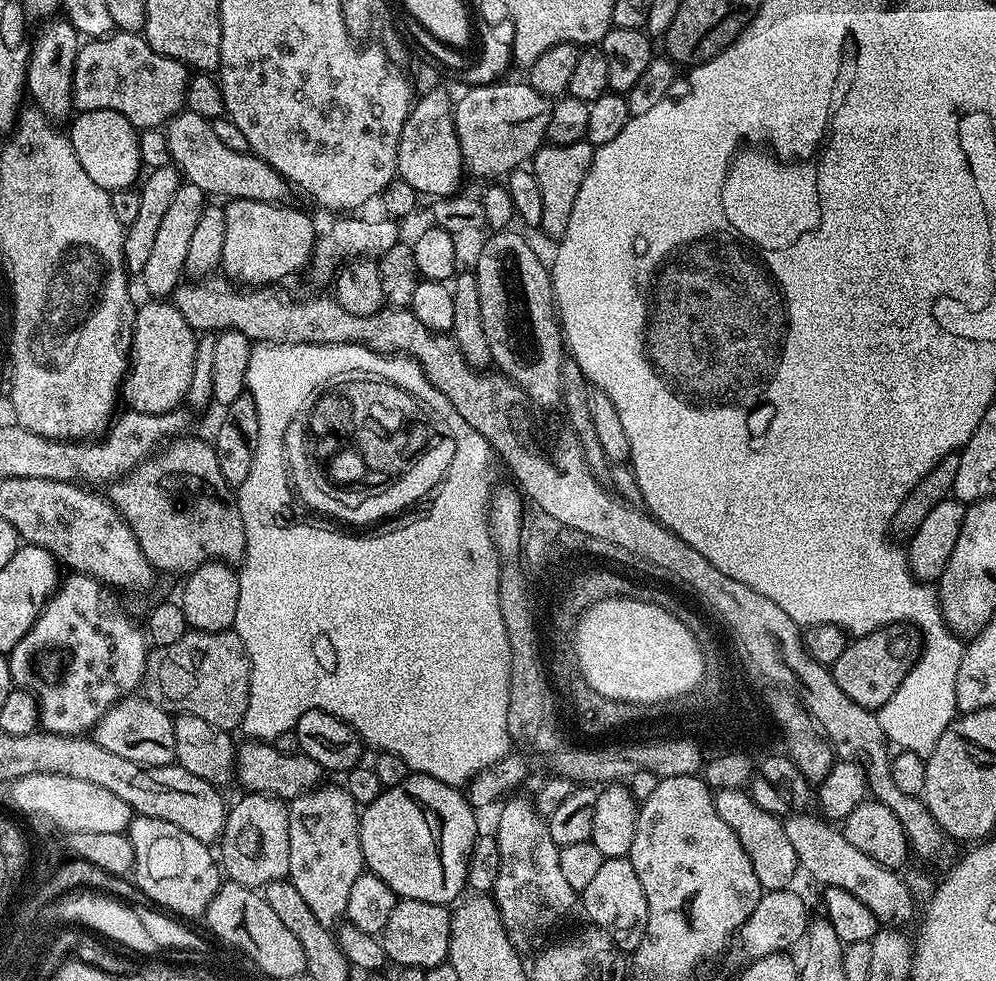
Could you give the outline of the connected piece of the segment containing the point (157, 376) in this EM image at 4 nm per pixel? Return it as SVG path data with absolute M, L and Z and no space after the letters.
M148 302L136 312L136 321L131 321L132 344L130 340L130 363L122 381L122 400L133 412L142 414L162 414L179 409L188 395L190 377L194 375L194 350L198 339L197 333L182 318L175 303Z

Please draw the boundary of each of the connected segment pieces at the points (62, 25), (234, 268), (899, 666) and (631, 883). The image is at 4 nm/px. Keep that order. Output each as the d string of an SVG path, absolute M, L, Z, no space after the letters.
M64 18L49 19L40 30L40 37L36 41L33 39L30 44L26 92L30 100L32 96L31 103L43 111L50 121L59 122L58 120L64 119L67 121L68 112L73 111L72 71L81 41L78 39L76 27Z
M229 199L223 205L226 214L226 242L222 246L220 268L223 275L240 286L276 286L287 276L292 276L300 267L312 259L312 249L316 247L318 228L304 212L296 208L284 208L283 203L267 204L261 200Z
M889 624L865 636L855 637L842 650L842 654L830 665L831 683L846 694L858 706L869 710L879 710L894 694L906 678L918 655L918 632L907 624Z
M628 856L605 858L596 877L582 893L582 908L583 904L585 914L599 931L608 935L613 949L635 953L646 930L646 890L642 890L642 882L638 882L638 873Z

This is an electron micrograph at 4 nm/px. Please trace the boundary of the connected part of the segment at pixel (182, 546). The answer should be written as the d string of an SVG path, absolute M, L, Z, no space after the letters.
M184 434L165 443L133 472L113 480L106 496L124 517L134 538L138 538L138 546L153 569L187 574L212 560L243 561L246 534L242 514L236 505L233 489L226 478L222 478L222 470L218 470L218 454L209 441L207 444L204 440L195 440L192 434Z

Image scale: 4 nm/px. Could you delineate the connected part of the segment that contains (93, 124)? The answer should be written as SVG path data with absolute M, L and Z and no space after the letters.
M90 110L79 113L75 118L76 121L71 121L73 124L70 139L74 154L77 155L78 162L83 170L86 170L86 174L98 187L109 193L117 192L120 188L133 187L142 172L136 127L114 110Z

